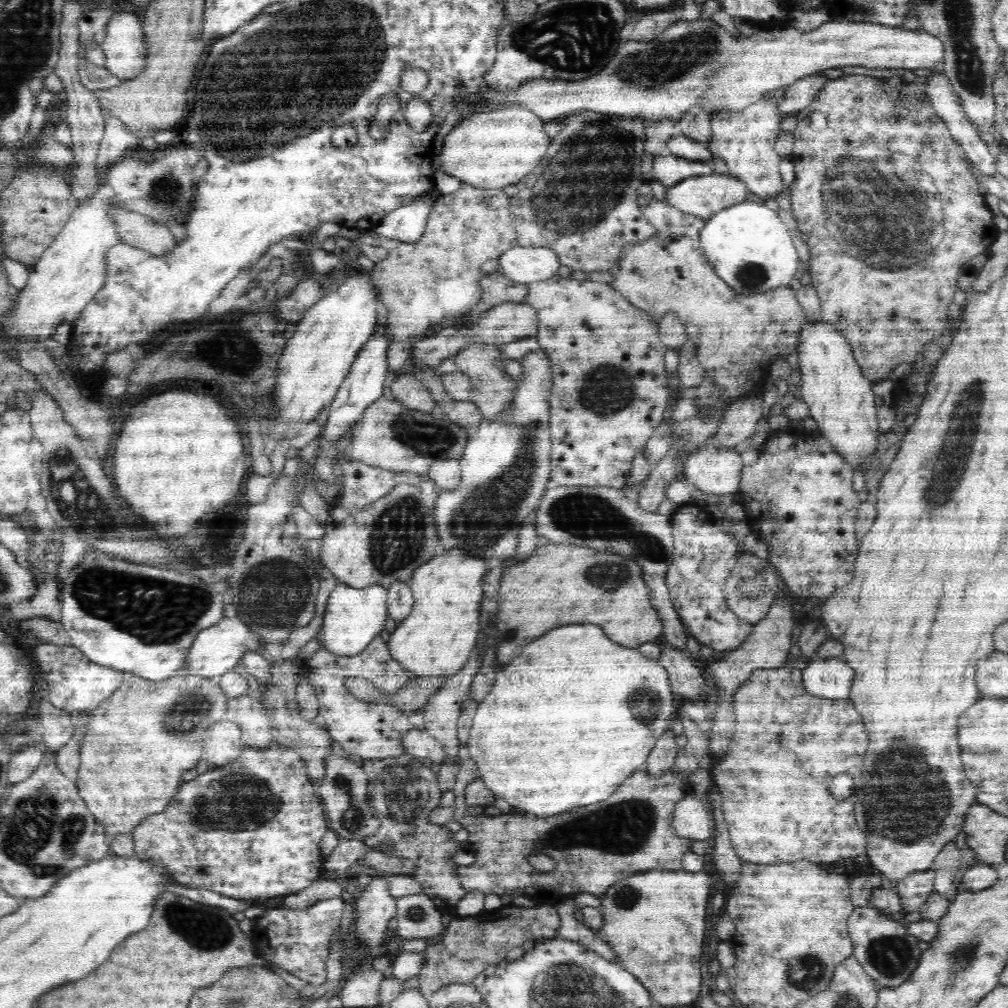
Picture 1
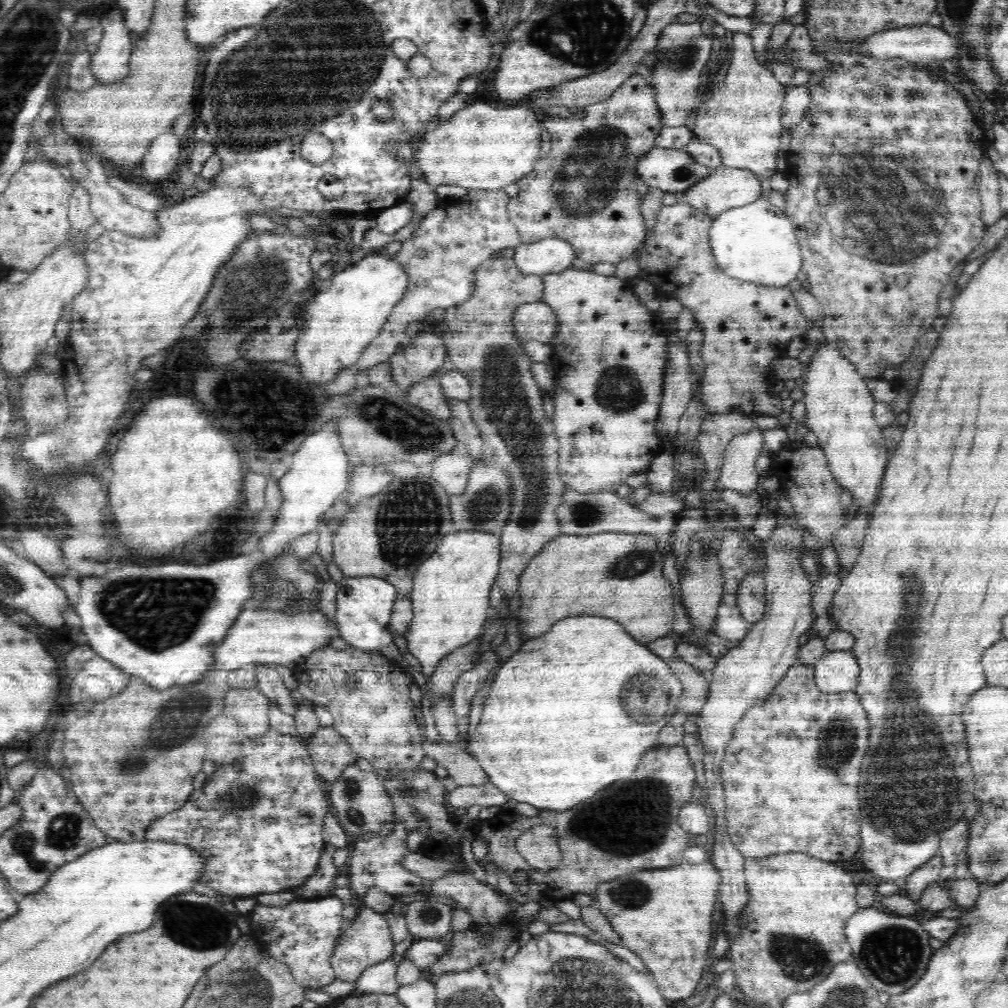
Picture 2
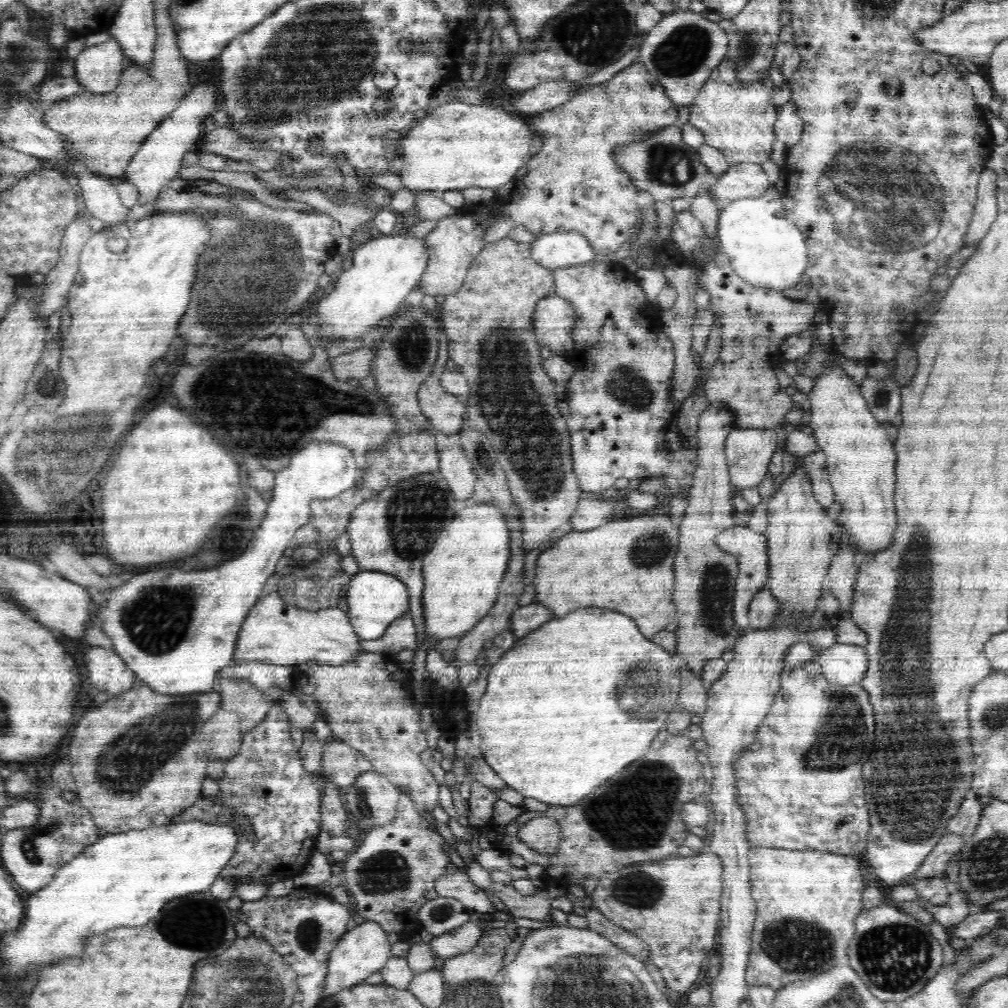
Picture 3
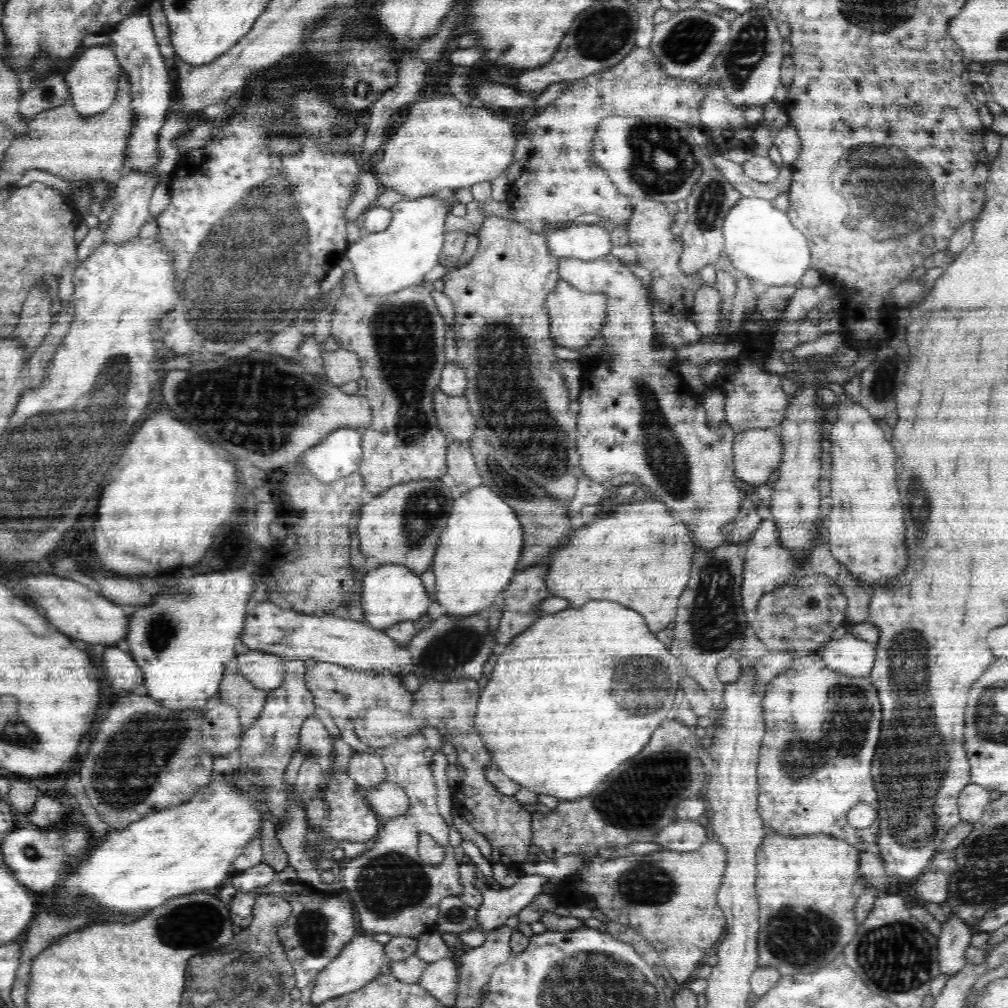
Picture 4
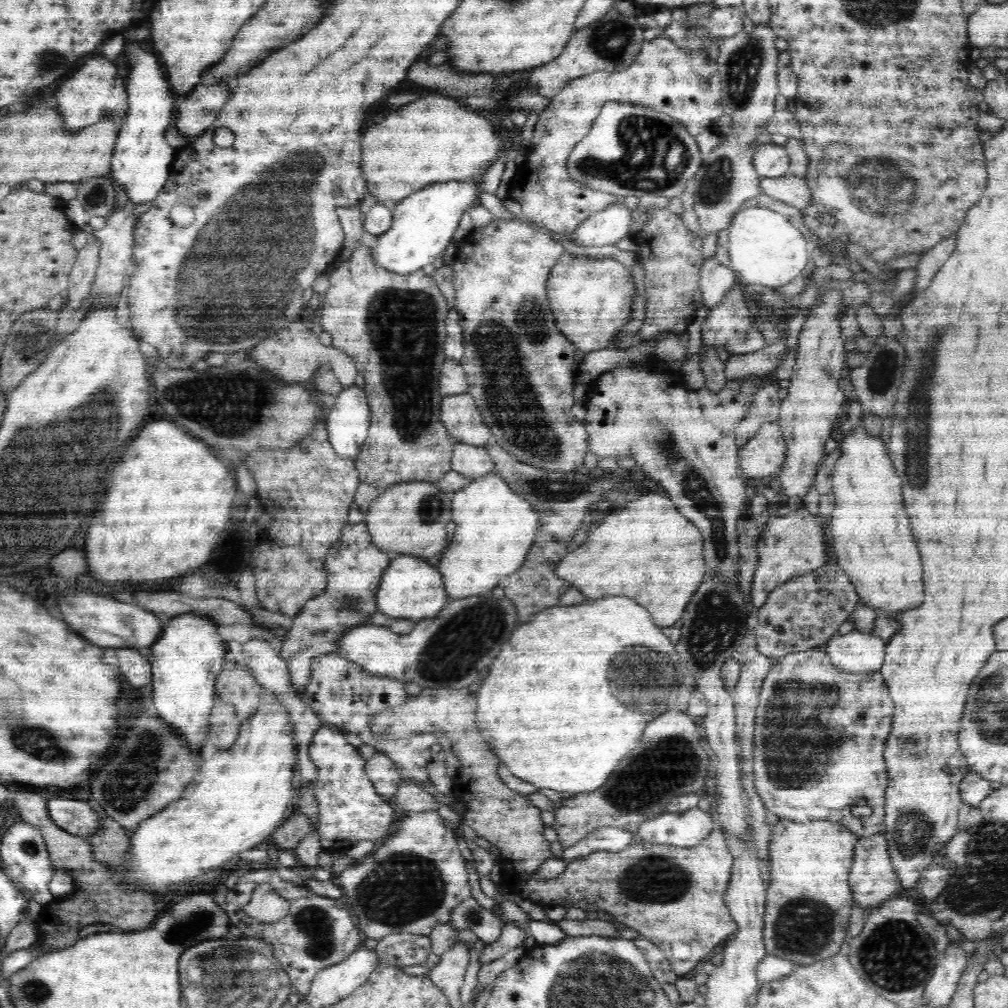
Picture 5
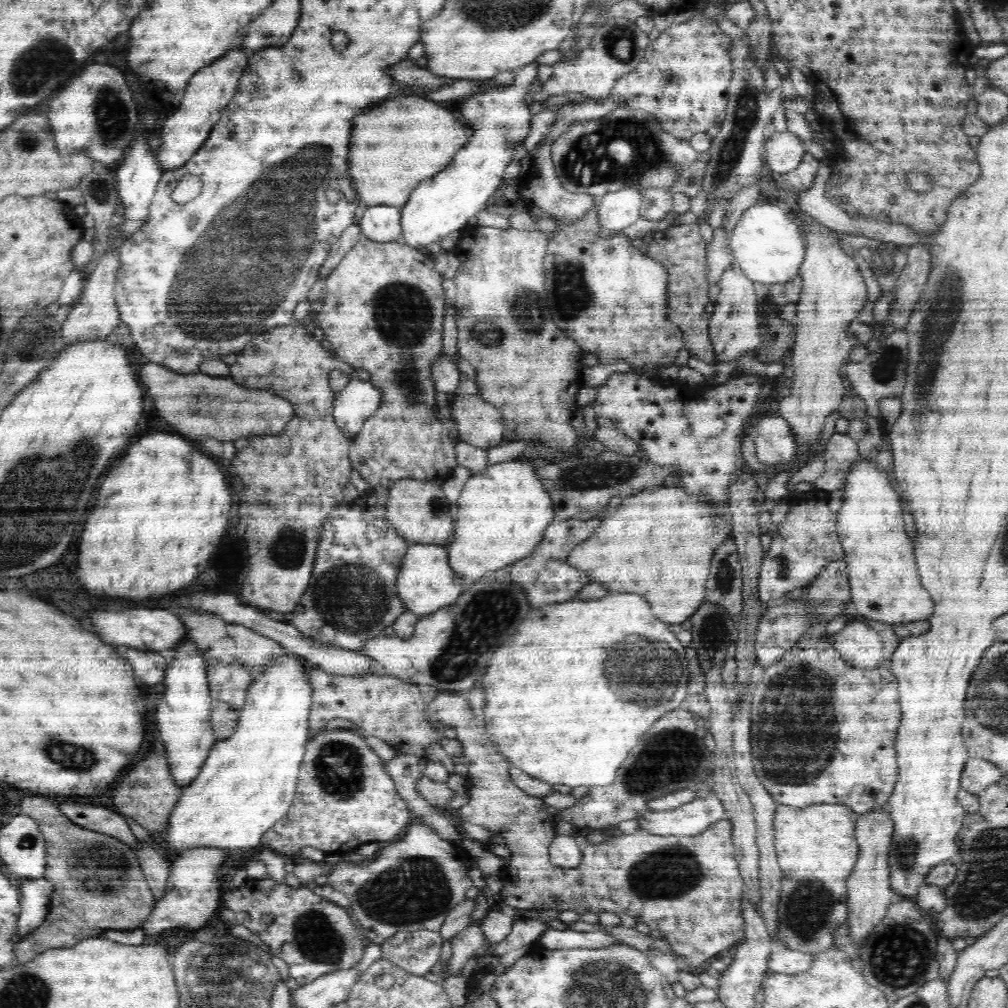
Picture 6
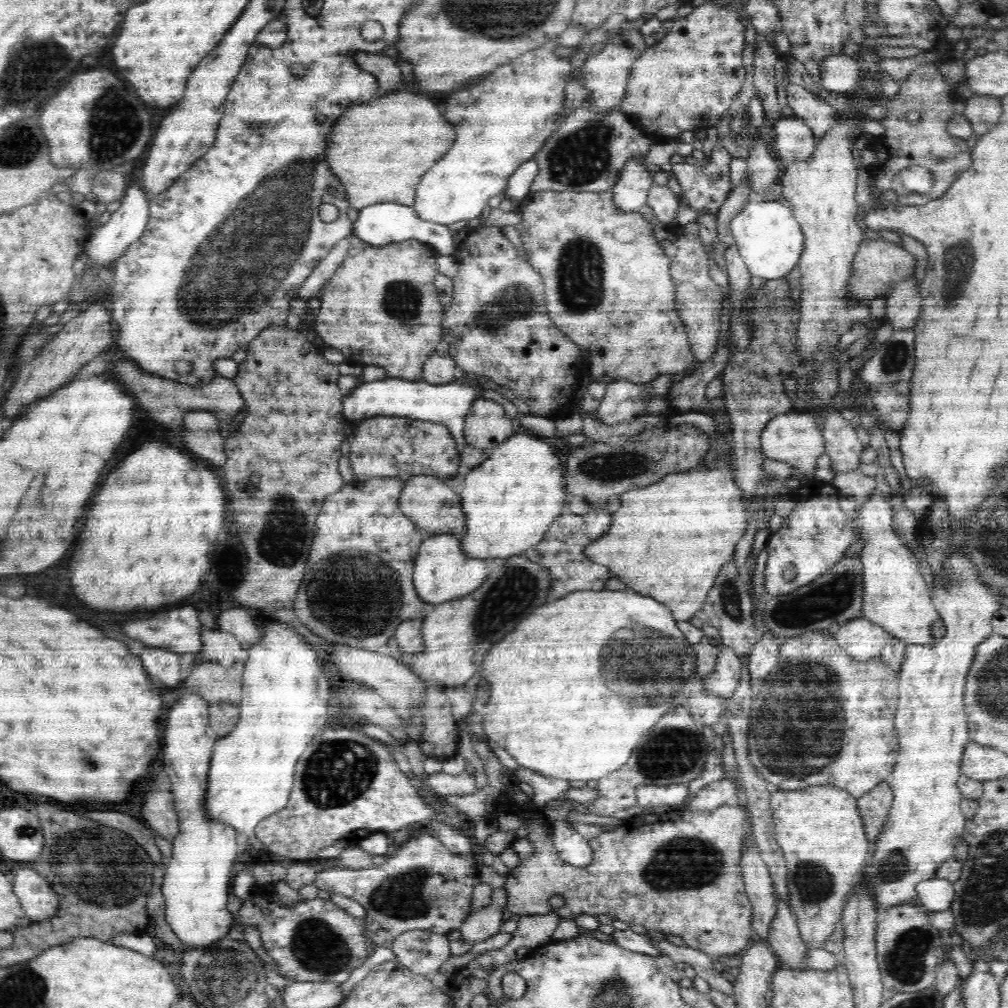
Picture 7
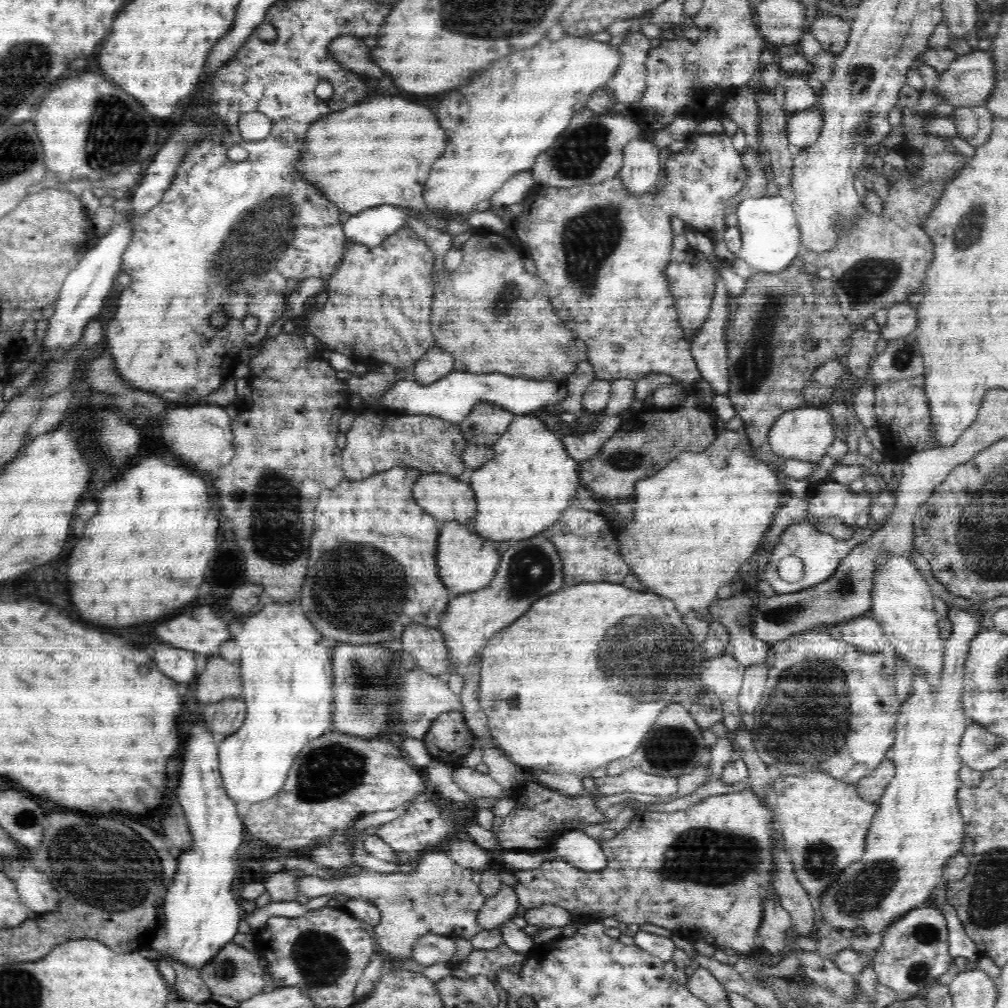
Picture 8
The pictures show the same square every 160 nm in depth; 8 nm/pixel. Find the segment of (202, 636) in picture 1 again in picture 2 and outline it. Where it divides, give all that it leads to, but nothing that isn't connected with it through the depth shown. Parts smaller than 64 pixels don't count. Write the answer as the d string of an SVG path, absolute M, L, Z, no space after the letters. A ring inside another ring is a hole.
M244 609L239 617L232 623L230 629L224 636L223 641L215 646L213 660L208 670L237 670L248 669L254 665L282 665L293 669L296 664L306 658L314 649L323 649L330 638L339 638L336 623L330 621L320 609L318 611L308 610L306 613L286 613L275 610Z

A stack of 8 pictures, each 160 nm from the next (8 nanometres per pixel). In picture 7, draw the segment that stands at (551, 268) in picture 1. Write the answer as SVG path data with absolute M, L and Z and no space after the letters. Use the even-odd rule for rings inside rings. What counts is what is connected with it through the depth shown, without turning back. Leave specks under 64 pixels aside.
M632 160L624 166L612 188L616 208L622 212L636 212L647 203L649 190L654 185L652 169L640 160Z

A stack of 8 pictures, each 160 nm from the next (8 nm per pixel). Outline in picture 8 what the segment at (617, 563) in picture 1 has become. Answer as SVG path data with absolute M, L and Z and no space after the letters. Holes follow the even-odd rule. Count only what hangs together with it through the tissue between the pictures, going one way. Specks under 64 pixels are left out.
M724 430L706 450L678 454L676 459L673 459L668 466L656 475L637 482L634 498L631 499L634 500L634 516L632 516L632 520L626 522L626 526L623 525L617 532L618 550L622 554L622 560L630 566L630 570L636 575L636 578L646 586L646 590L674 600L676 609L680 613L684 612L686 614L688 612L690 614L697 610L705 611L716 601L718 590L737 574L740 565L748 558L755 556L760 550L760 541L764 539L772 524L774 510L779 509L780 500L785 500L787 497L784 490L784 480L785 477L780 472L770 470L765 459L762 459L759 455L754 455L754 450L748 446L744 434L740 434L736 430Z

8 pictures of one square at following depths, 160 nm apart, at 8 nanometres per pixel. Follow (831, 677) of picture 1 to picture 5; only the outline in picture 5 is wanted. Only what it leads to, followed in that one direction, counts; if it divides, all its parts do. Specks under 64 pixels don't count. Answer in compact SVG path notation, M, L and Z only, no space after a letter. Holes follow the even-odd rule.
M854 628L848 634L834 635L820 649L830 657L832 664L840 670L850 673L861 673L879 671L881 669L885 659L886 645L887 640Z

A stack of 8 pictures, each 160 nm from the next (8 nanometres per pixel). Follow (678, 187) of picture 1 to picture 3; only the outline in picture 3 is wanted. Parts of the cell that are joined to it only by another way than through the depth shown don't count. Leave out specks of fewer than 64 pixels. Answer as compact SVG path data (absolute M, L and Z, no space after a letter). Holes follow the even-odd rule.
M744 161L725 170L707 193L714 200L727 204L740 198L758 197L768 190L770 185L762 165Z

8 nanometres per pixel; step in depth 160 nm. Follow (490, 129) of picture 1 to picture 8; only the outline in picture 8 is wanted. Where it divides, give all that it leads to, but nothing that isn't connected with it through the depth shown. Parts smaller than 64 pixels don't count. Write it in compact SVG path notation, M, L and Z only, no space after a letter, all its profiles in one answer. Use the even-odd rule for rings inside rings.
M380 96L314 122L306 132L304 148L300 154L302 162L296 162L296 169L322 194L326 194L340 212L355 215L372 207L394 205L420 210L424 215L437 220L439 217L432 214L424 202L423 190L426 176L429 175L434 160L444 154L446 144L448 138L430 108L400 96Z

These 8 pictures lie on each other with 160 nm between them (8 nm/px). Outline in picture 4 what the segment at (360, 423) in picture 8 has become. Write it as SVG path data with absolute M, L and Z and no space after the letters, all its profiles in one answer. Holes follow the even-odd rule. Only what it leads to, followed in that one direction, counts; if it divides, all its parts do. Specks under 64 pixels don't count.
M353 271L348 273L343 282L343 293L341 297L335 302L335 307L331 314L331 329L330 336L335 338L341 344L341 348L356 353L360 359L360 366L362 376L366 380L366 393L365 397L370 401L372 407L372 424L362 432L361 447L363 458L359 467L359 474L364 480L364 489L366 497L378 495L380 492L384 493L392 486L400 485L403 482L418 481L418 480L438 480L447 474L448 468L446 464L447 448L451 441L437 426L438 421L435 413L433 412L433 394L439 388L441 380L441 372L444 365L447 363L445 357L445 320L441 312L437 309L437 304L433 299L432 292L426 290L421 284L410 285L400 292L388 294L388 296L368 296L364 294L358 286L358 281L354 276Z

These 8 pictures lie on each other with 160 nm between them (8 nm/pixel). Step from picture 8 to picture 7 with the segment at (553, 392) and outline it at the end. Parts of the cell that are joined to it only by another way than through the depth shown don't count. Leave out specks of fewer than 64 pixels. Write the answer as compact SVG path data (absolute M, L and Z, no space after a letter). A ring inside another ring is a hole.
M394 377L364 382L354 388L349 395L345 395L341 414L346 420L359 423L375 415L398 415L442 424L448 427L449 433L455 438L455 450L460 454L467 444L464 440L465 418L470 412L472 403L482 398L478 396L478 392L488 389L484 384L478 383L476 378L474 381L476 382L474 386L463 383L459 379L437 385L424 380Z

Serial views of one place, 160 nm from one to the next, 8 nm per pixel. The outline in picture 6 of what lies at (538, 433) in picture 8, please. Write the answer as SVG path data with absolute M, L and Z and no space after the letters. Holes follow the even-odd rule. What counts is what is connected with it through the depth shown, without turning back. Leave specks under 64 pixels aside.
M520 456L510 462L490 464L482 473L472 474L456 501L457 514L455 534L448 542L448 562L451 569L465 580L474 584L488 570L496 571L526 558L542 540L544 532L554 521L555 507L544 484L536 477L535 466Z

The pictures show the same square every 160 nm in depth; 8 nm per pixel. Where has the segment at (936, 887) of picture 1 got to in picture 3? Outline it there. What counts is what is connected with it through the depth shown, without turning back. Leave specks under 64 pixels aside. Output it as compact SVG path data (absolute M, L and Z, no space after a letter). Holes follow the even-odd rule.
M972 790L968 792L962 801L960 810L957 811L956 816L947 824L947 832L961 836L965 842L972 838L985 807L985 805L978 801L979 797Z

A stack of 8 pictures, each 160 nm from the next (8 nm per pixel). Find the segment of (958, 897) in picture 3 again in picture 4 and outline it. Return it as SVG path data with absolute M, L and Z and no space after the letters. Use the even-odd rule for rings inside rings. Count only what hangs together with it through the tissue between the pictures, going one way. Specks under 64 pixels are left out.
M952 914L943 923L937 938L939 961L942 976L956 976L969 965L965 952L971 946L972 930L966 921Z

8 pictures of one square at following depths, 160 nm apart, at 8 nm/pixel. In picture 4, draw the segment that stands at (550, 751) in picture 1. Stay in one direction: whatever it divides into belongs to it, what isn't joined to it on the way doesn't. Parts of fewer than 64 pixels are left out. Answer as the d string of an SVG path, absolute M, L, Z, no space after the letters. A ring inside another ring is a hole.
M596 600L596 602L584 604L582 608L570 607L568 610L562 610L562 612L548 613L538 617L526 632L521 632L520 636L516 635L514 640L509 642L497 660L490 678L487 678L486 686L479 694L474 726L480 733L486 750L489 750L492 764L498 767L508 778L519 782L522 787L538 795L555 796L560 801L575 801L576 798L588 796L624 760L642 752L646 748L646 744L652 739L652 732L668 718L668 710L672 710L672 704L680 687L679 681L686 676L686 672L682 671L680 662L671 654L669 645L656 638L640 613L630 610L618 602L606 602L606 600L600 600L600 602Z

